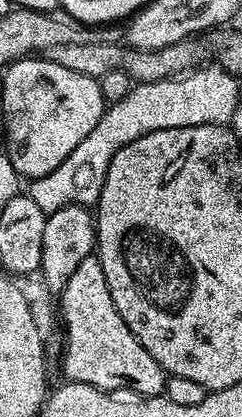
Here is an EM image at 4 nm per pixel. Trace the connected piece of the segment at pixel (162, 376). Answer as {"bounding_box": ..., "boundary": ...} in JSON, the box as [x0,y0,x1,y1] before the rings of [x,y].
{"bounding_box":[60,256,167,398],"boundary":[[[90,256],[76,267],[76,272],[66,280],[60,294],[62,300],[62,325],[66,328],[66,350],[62,353],[62,373],[66,381],[88,383],[97,389],[122,391],[118,389],[135,389],[135,394],[143,398],[159,396],[166,388],[167,374],[144,351],[144,347],[132,335],[128,323],[120,319],[120,311],[116,311],[116,303],[112,303],[112,295],[108,291],[108,283],[104,279],[104,267],[100,267],[97,256]]]}

